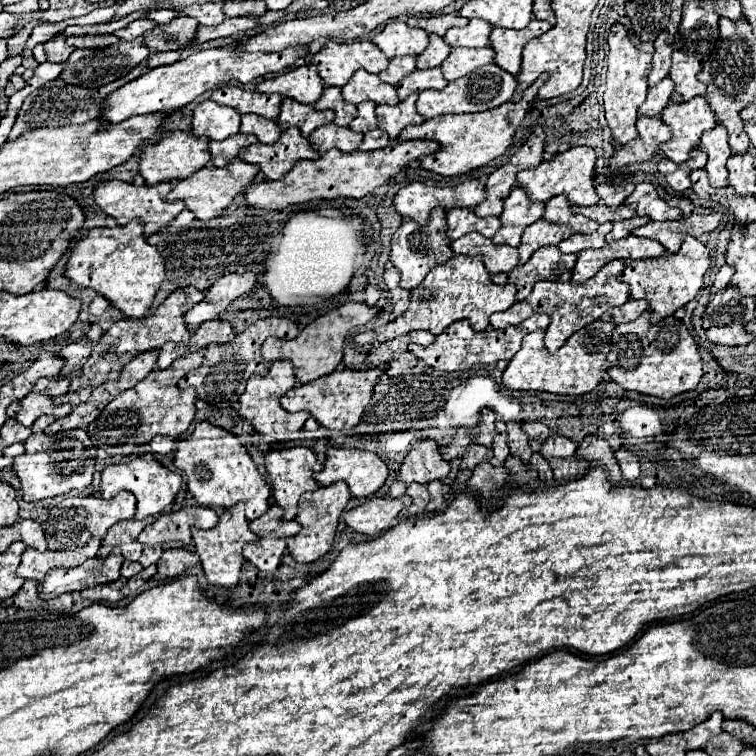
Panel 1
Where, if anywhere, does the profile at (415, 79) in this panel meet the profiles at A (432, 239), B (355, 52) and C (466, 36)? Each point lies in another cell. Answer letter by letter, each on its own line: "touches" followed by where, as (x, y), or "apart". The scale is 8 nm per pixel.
A: apart
B: apart
C: apart

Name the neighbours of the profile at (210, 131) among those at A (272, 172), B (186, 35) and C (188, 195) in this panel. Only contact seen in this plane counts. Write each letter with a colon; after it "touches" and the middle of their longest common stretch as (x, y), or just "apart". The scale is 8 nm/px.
A: apart
B: apart
C: apart

